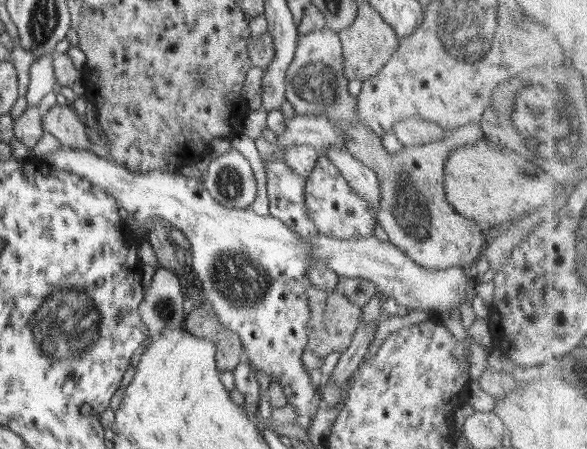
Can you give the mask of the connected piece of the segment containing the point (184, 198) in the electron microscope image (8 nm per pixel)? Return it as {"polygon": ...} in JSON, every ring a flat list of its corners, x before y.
{"polygon":[[60,146,57,151,49,153,44,156,44,159,49,165,56,167,57,169,66,170,67,172,74,172,87,180,90,180,95,186,100,186,107,194,111,194,111,197,117,201,119,207,124,207,125,210,135,218,136,224,148,224,153,216,161,218,170,227,175,226,185,235,187,240,190,240,190,246,192,246,192,270,191,274,199,282,200,290,205,298,205,303,207,307,210,307,213,312,216,313,218,321,227,329,235,332,238,335,238,339,242,343,245,350,244,359,249,363,249,365,256,371,264,372,267,376,270,376,272,381,279,381,282,387,286,390,287,396,286,400,291,403,297,411,297,422,296,424,301,427,301,429,309,430,313,419,315,419,315,414,318,412,317,405,319,405,319,396,317,396,317,390,319,388,314,388,311,385,311,377,303,365,303,352,307,349,306,344,310,338,308,337,308,322,310,322,310,308,308,307,308,302,310,298,308,297,307,290,310,288,308,277,306,276,308,268,312,265,312,260,318,260,318,262,324,262,327,268,330,268,331,272,335,272,338,276,348,277,349,279,361,280,371,280,371,284,375,285,375,292,383,294,383,296,394,298,399,305,406,306,409,310,419,308,420,310,426,310,430,314,437,312,442,313,449,308,459,307,461,300,465,296,468,290,469,276,472,272,465,270,463,267,451,267,443,270,429,270,419,266,414,260,411,260,402,250,399,250,393,243,387,241,381,241,375,236,367,236,363,238,353,238,353,239,336,239,332,236,322,235,318,233,315,236,302,237,299,236,292,228,289,228,284,222,281,222,278,218,274,216,265,215,260,216,256,214,252,208,247,209,229,209,223,207,223,204,218,204,215,198,211,197,211,193,204,187,204,181,199,181,197,177,187,177,185,175,180,175,179,172,163,172,163,171,149,171,146,173,138,173,135,171,130,171,127,167,119,165,117,162,106,160,105,157,99,157,97,154,93,153,88,149,74,149,73,147]]}

